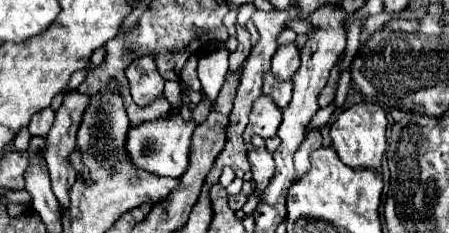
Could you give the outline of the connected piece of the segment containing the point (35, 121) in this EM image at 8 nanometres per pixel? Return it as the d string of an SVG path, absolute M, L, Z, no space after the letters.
M49 107L39 111L39 113L35 113L31 123L29 123L29 133L33 137L47 137L47 133L49 133L49 129L53 125L53 119L55 119L55 113Z

